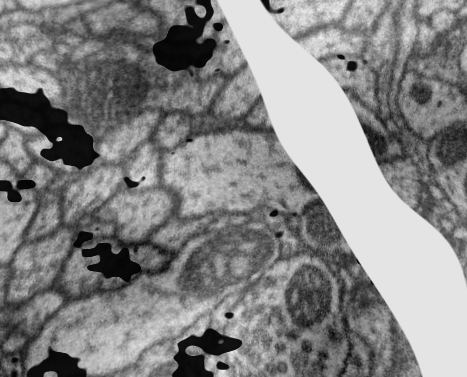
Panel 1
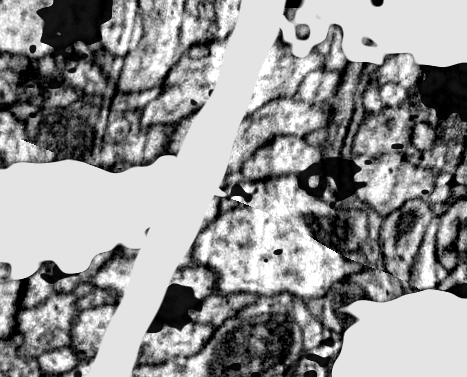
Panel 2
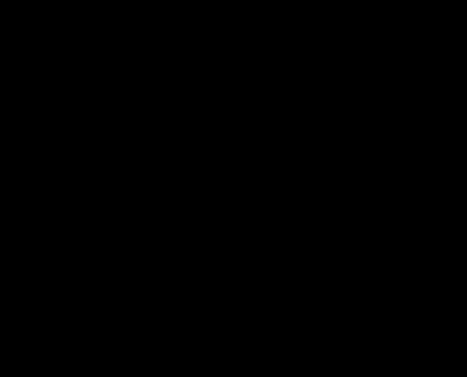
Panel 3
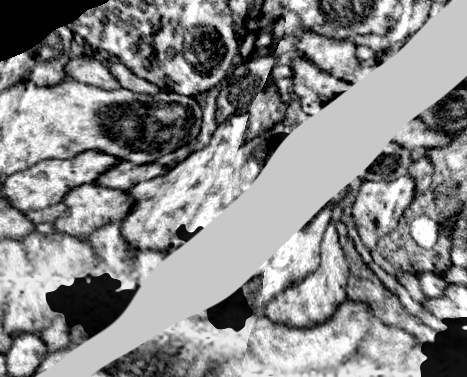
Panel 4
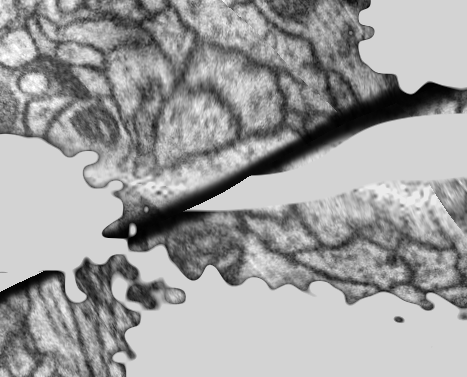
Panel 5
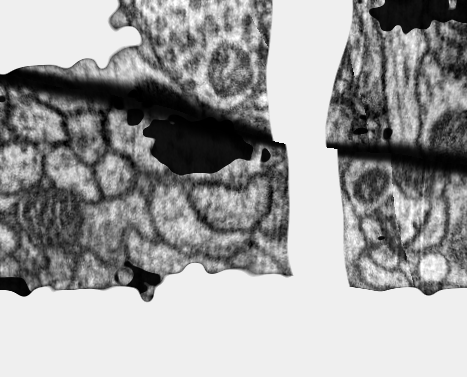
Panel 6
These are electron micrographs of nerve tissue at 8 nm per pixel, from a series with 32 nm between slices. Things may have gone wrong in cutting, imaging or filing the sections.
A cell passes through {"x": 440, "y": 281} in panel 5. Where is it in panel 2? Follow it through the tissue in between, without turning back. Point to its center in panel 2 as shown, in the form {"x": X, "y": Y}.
{"x": 45, "y": 327}

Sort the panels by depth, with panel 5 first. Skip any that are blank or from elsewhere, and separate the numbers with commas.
5, 6, 1, 4, 2

